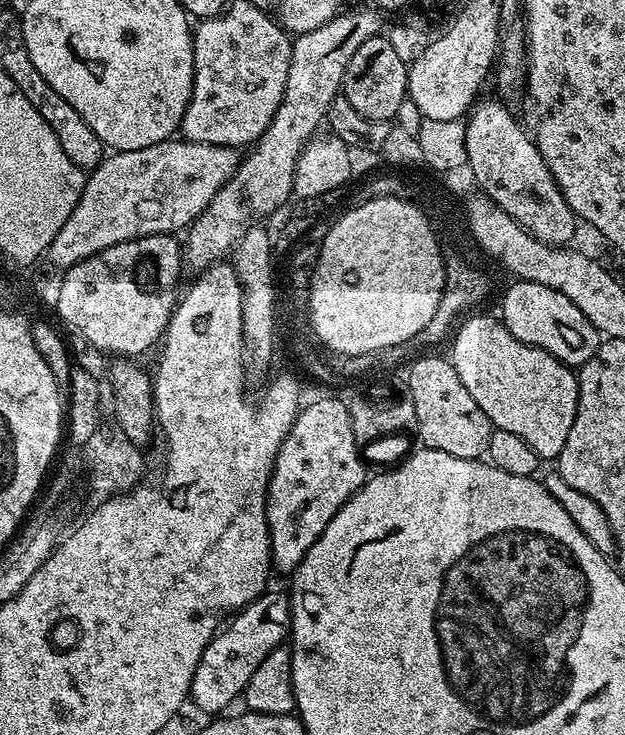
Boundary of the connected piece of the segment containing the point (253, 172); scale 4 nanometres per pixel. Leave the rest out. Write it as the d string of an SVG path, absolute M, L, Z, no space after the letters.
M372 6L356 8L353 12L344 10L330 22L326 22L326 26L318 26L318 30L310 30L292 40L292 57L290 58L290 70L286 74L284 100L274 114L270 126L256 139L255 144L251 145L249 152L252 153L249 156L247 153L241 159L235 174L220 187L218 194L214 194L214 198L210 198L210 202L204 207L202 214L193 220L186 229L188 237L183 237L182 240L182 260L187 267L189 264L193 268L193 273L199 274L209 264L227 257L249 228L257 222L263 221L260 219L270 215L275 208L289 203L288 196L293 195L294 170L300 157L300 151L304 149L304 145L309 140L317 135L316 127L325 123L334 98L341 95L346 66L350 62L350 58L354 58L354 50L358 50L358 46L362 46L362 42L381 35L379 15L381 16L381 13Z

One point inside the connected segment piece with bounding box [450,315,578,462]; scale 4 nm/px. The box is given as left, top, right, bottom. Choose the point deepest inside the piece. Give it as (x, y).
(521, 388)

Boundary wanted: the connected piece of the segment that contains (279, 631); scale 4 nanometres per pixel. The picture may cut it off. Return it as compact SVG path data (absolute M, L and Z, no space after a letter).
M265 591L254 602L241 608L221 627L206 646L192 679L191 703L196 703L204 712L220 714L232 699L243 693L250 682L254 670L262 666L262 658L270 654L270 650L281 647L289 639L292 627L290 600L280 592Z

